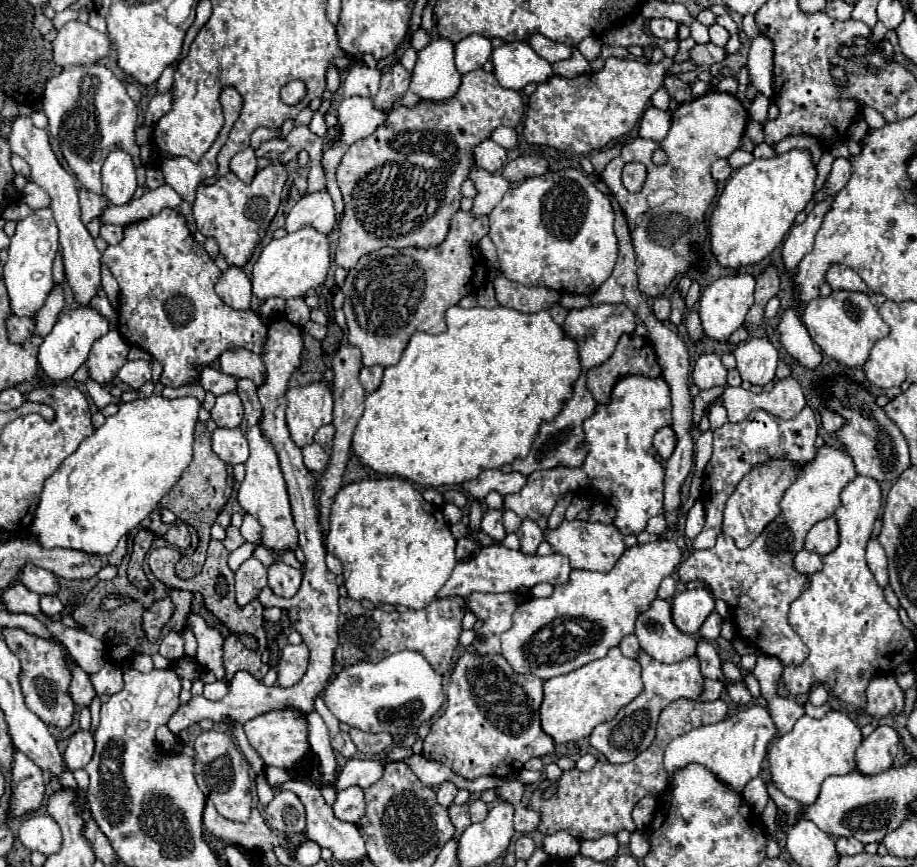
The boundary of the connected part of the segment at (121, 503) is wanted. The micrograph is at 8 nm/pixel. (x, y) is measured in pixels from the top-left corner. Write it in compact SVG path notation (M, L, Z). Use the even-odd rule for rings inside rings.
M150 395L150 397L144 397L144 399L134 399L134 401L128 401L128 403L122 403L118 407L118 413L112 415L112 417L106 417L104 425L98 427L88 439L84 439L78 447L78 451L74 455L70 455L60 467L58 471L44 483L44 491L42 491L42 497L40 497L40 505L34 513L34 521L30 525L30 533L34 533L40 541L42 547L50 549L50 547L68 547L68 549L78 549L78 551L86 551L86 553L94 553L94 555L106 555L106 553L112 553L114 547L118 545L120 537L128 535L130 531L134 531L138 527L138 523L150 515L154 509L158 509L158 503L160 499L170 491L170 487L180 479L180 475L184 473L184 469L190 465L192 461L192 443L194 443L194 427L198 423L198 411L200 411L202 403L196 399L196 397L182 397L182 399L166 399L162 395Z

